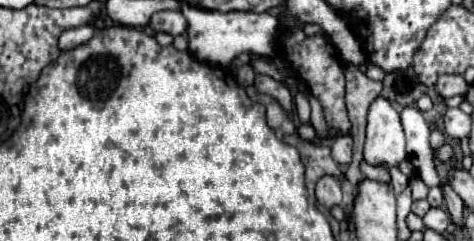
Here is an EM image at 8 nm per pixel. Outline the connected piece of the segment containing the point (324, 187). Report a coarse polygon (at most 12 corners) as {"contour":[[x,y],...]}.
{"contour":[[324,176],[316,184],[316,198],[322,206],[342,204],[340,182]]}

